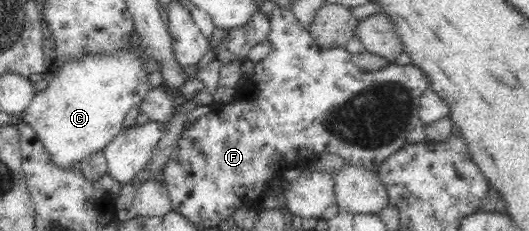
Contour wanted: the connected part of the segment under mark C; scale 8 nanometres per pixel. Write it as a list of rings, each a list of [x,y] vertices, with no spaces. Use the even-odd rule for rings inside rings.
[[[132,46],[110,55],[85,55],[80,60],[70,60],[71,62],[46,74],[48,88],[35,92],[21,118],[34,128],[38,141],[42,143],[56,168],[68,168],[103,151],[124,128],[123,122],[130,108],[140,104],[152,90],[149,84],[150,74],[143,67],[146,57],[144,50]]]

